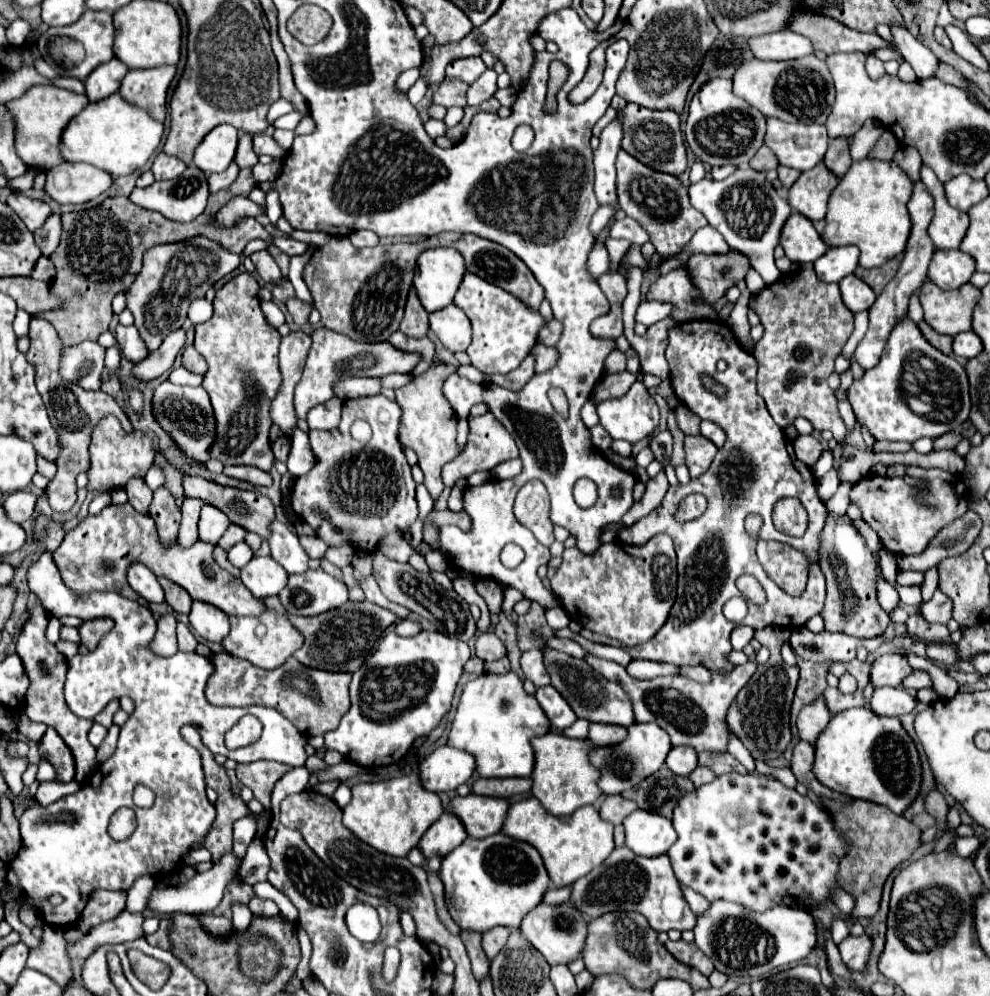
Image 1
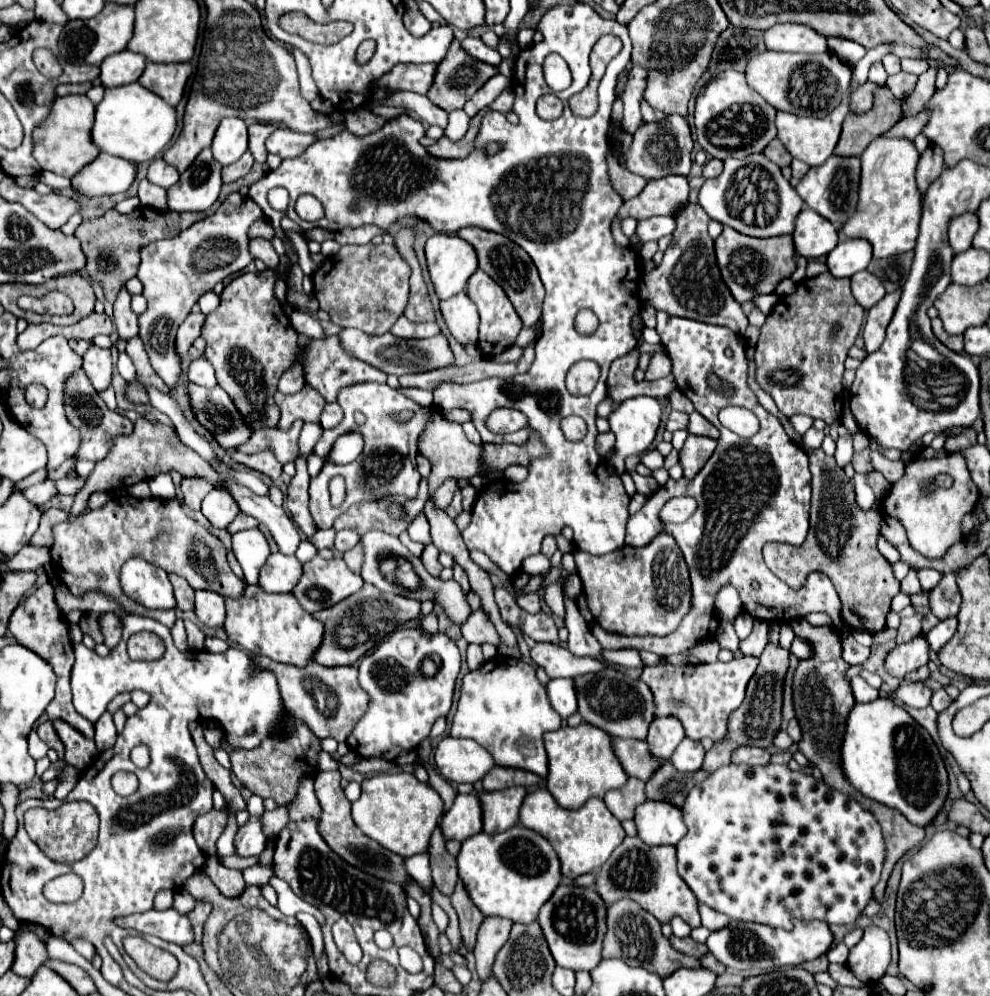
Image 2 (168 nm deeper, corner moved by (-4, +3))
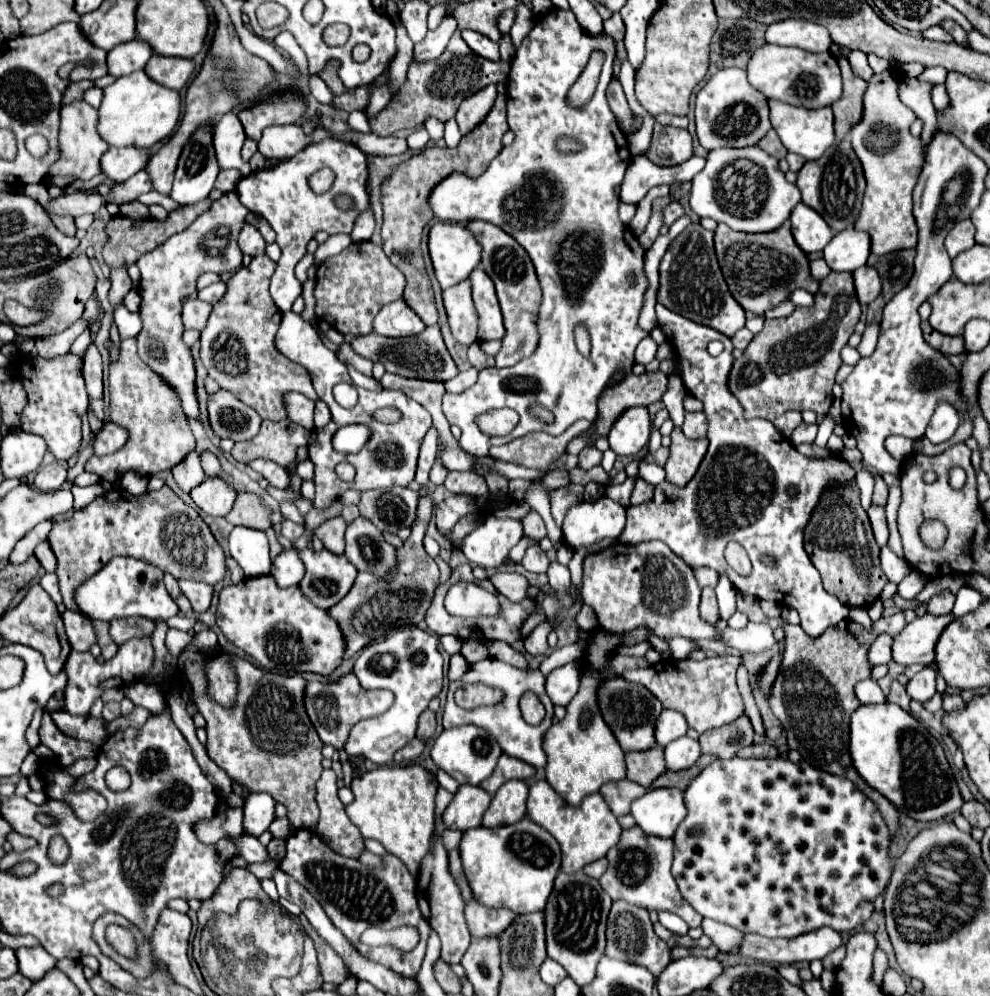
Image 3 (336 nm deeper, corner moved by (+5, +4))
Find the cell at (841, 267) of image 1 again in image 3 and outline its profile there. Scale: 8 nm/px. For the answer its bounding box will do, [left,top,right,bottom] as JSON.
[824,230,870,272]

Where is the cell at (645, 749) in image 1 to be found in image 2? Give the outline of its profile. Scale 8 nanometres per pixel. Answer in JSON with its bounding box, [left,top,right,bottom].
[647,717,685,759]

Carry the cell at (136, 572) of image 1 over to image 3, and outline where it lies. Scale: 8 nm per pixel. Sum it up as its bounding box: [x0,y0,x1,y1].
[76,556,178,620]

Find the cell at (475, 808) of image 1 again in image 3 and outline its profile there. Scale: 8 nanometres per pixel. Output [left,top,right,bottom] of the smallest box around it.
[482,780,528,828]

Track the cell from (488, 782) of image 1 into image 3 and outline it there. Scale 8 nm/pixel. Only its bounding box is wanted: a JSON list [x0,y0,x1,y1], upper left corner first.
[480,754,536,796]

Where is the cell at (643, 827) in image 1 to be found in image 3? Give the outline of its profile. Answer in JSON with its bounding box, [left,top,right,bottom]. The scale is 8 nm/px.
[630,788,686,838]

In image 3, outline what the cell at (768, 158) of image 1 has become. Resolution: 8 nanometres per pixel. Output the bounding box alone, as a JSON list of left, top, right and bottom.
[758,130,786,160]

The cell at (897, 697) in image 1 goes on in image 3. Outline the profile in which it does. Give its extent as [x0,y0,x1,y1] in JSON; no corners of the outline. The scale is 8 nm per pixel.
[906,666,936,702]

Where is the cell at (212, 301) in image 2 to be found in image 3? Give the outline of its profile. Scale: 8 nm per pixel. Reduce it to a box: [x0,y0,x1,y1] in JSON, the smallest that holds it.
[198,280,226,304]

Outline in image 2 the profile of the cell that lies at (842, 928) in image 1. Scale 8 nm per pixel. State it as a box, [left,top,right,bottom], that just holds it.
[827,943,849,963]

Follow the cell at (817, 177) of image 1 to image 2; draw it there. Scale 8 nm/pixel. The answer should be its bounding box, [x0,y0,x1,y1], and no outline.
[795,155,861,229]

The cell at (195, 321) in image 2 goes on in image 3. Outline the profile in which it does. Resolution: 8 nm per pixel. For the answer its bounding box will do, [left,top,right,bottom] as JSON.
[182,300,212,330]

